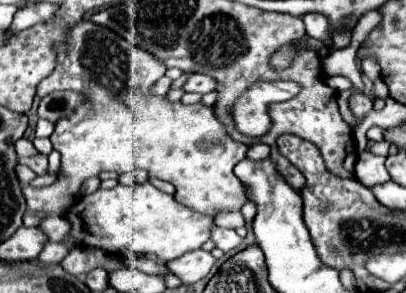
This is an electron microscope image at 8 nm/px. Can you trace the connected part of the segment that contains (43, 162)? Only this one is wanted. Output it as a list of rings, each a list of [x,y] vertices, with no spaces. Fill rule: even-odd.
[[[37,153],[37,155],[31,155],[31,157],[23,157],[23,159],[19,159],[19,163],[31,167],[37,175],[43,175],[47,171],[47,155],[43,155],[43,153]]]

